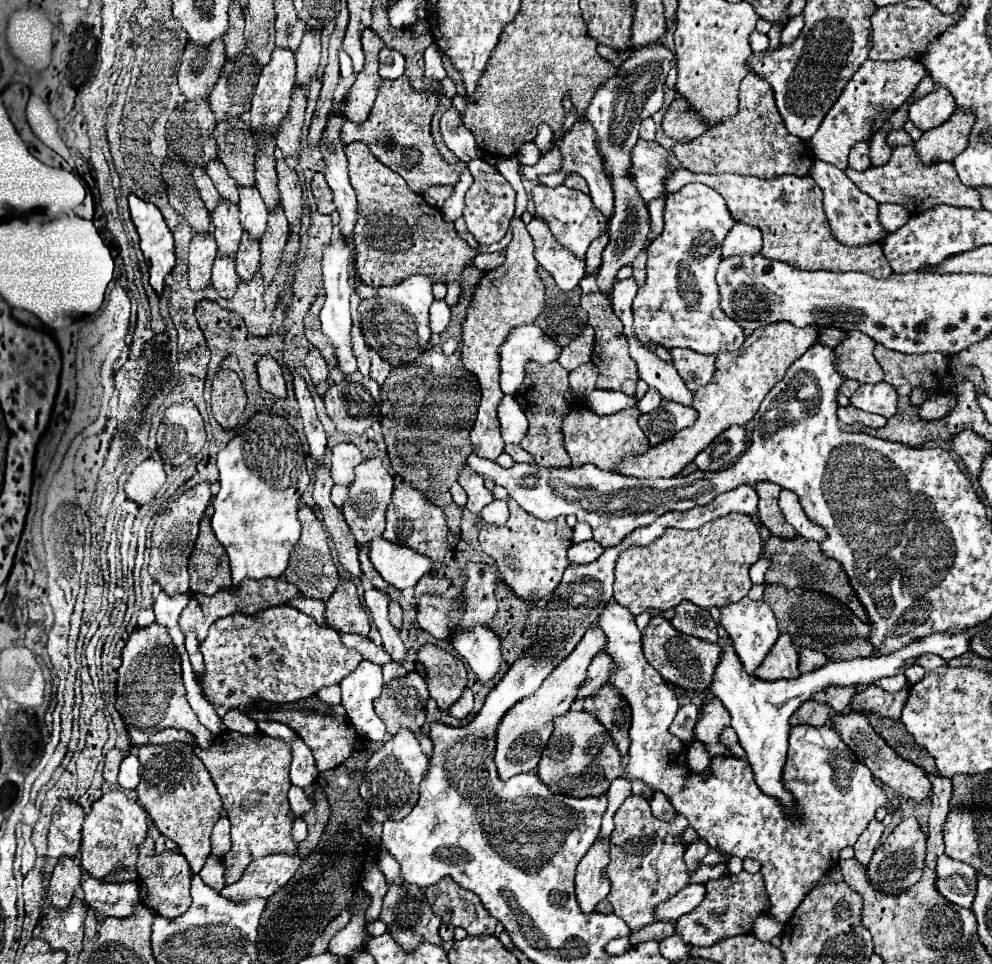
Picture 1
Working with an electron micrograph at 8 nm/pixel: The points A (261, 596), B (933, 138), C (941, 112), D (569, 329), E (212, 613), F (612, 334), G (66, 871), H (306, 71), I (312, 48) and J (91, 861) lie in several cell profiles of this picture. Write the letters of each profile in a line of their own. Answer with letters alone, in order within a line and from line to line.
A E
B
C
D
F
G
H I
J

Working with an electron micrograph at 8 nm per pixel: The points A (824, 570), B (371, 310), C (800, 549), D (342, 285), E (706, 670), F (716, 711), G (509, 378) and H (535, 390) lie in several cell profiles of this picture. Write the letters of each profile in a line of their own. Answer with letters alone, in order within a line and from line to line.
A C
B
D
E
F
G
H

